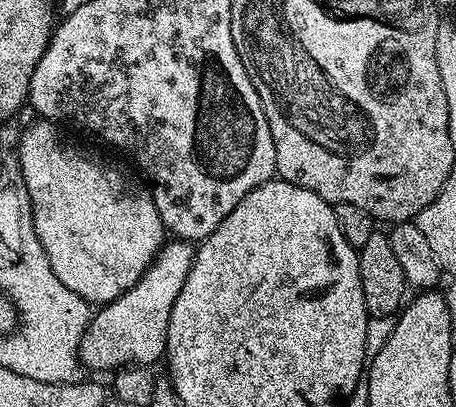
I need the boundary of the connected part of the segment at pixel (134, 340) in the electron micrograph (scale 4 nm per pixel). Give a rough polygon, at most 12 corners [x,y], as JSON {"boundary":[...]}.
{"boundary":[[168,240],[141,280],[92,316],[88,370],[164,360],[196,246]]}

